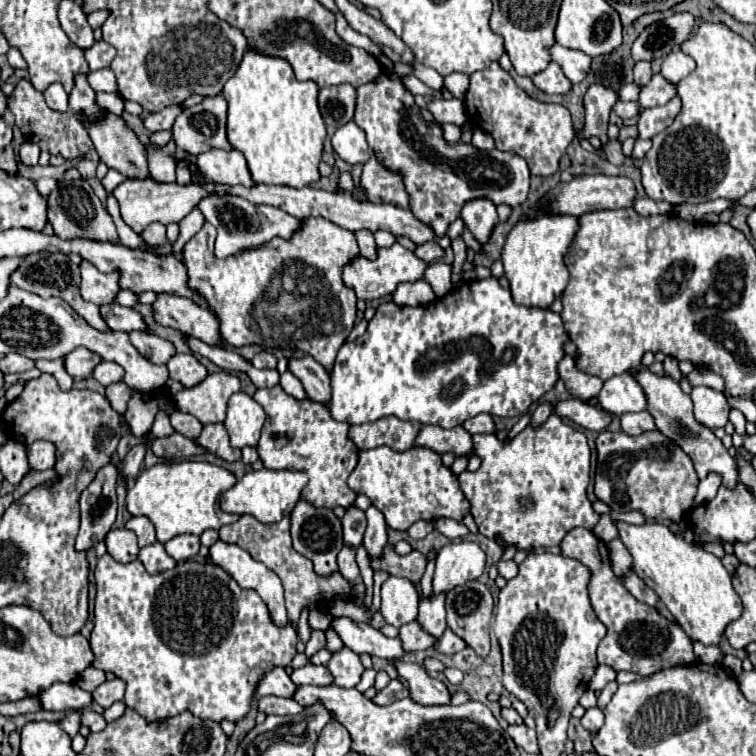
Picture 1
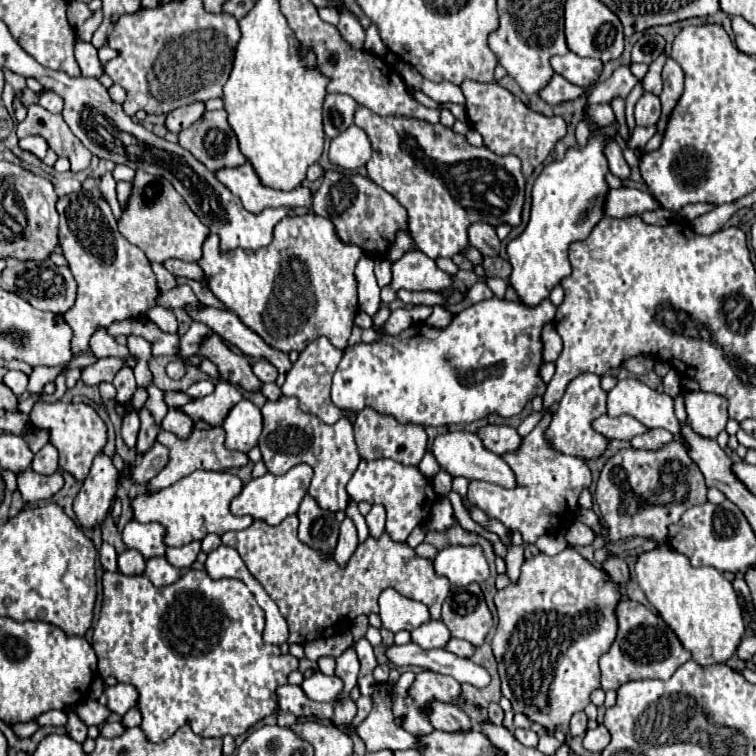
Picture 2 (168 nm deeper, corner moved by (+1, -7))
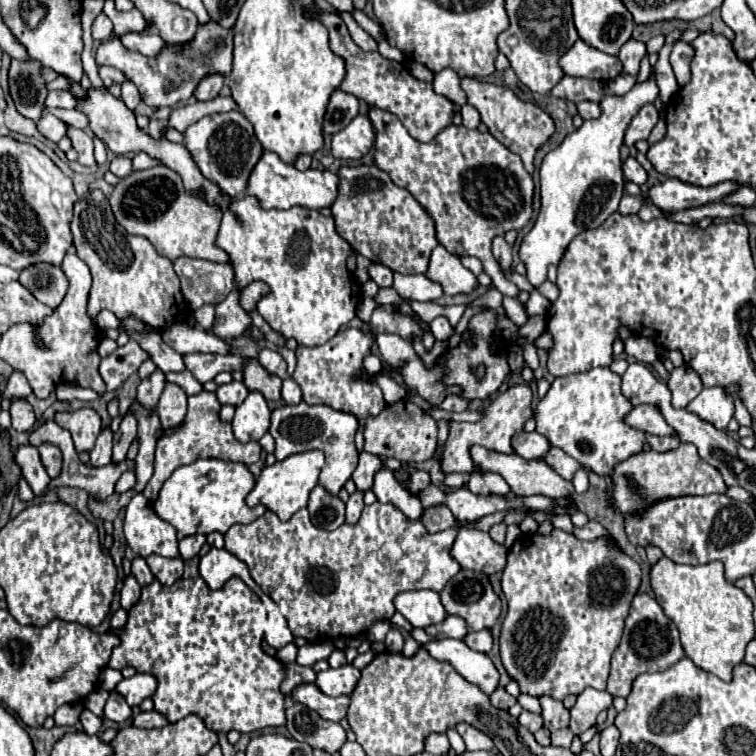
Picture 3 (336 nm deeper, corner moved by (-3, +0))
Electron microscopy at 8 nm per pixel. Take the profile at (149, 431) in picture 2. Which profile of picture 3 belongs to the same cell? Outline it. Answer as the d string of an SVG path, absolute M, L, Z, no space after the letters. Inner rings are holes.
M156 370L154 374L150 374L148 378L144 378L138 384L138 396L140 402L144 402L144 406L148 406L148 410L154 410L156 406L156 398L160 398L160 390L164 390L164 372Z

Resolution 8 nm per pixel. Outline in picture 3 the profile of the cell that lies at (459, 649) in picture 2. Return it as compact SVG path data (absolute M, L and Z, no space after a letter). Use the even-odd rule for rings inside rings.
M486 628L486 630L480 630L480 632L470 632L464 642L476 650L476 652L484 652L488 654L492 650L492 632Z

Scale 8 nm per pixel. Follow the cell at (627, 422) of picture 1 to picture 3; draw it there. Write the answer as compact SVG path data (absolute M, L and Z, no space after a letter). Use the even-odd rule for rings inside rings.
M648 434L648 436L646 436L646 442L648 442L648 444L650 444L650 448L652 448L652 450L656 450L656 452L668 452L668 450L674 450L674 448L680 444L680 440L678 440L678 438L652 436L652 434Z

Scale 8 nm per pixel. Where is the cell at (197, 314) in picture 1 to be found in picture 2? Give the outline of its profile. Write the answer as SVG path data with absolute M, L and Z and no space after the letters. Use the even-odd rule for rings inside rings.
M216 333L202 339L200 355L210 359L218 367L222 379L238 383L248 391L260 391L260 379L252 373L252 367L246 357L232 353Z

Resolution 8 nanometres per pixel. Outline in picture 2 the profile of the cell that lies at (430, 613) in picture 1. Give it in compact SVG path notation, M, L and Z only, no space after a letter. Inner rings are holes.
M296 515L284 519L278 527L254 521L248 529L224 533L222 543L240 553L248 571L266 587L266 593L280 607L290 627L288 643L332 637L348 627L348 621L352 623L358 615L378 613L378 595L390 585L404 597L424 603L430 611L430 619L440 621L440 607L450 591L448 579L436 577L432 561L418 557L406 543L396 545L388 533L378 541L368 537L366 543L358 545L352 561L344 569L340 569L332 557L324 561L320 553L298 541Z

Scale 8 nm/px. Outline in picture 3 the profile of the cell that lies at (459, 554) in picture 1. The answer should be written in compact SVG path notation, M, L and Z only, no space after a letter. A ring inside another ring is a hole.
M460 528L452 548L452 556L462 568L478 570L488 576L504 570L506 554L508 548L504 544L496 544L488 532L476 528Z

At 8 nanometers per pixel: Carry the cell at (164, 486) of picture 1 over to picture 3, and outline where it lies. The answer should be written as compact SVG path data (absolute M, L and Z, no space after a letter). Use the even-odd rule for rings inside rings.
M200 458L188 466L180 466L162 486L154 512L178 530L178 538L192 534L226 534L232 524L250 524L266 512L266 506L250 508L246 504L248 492L254 488L252 472L238 462L218 458Z

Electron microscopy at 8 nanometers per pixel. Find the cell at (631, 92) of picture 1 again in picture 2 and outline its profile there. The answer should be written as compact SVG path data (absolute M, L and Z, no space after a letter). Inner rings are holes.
M660 55L656 61L650 63L650 71L646 73L646 77L640 81L642 83L642 89L648 91L648 93L660 93L662 89L662 77L660 77L660 71L662 71L662 65L666 61L666 55Z

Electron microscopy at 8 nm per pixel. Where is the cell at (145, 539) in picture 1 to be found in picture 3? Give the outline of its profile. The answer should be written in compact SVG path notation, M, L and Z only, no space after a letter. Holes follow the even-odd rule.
M136 494L126 506L124 538L128 546L142 558L150 554L166 558L180 556L176 528L166 520L158 518L152 508L152 502L142 494Z

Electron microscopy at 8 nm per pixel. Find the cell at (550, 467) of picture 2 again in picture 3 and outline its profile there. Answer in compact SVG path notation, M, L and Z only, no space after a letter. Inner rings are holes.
M552 448L546 456L544 456L544 462L548 462L562 478L572 478L572 474L580 468L580 464L572 458L572 456L568 456L564 450L560 450L560 448Z

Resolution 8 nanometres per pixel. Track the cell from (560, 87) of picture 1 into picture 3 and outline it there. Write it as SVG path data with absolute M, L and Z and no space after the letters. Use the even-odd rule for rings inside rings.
M564 76L550 92L556 98L564 98L570 100L574 104L582 102L582 100L590 100L590 102L598 102L604 96L604 88L602 82L598 80L590 80L590 78L574 78L574 76Z

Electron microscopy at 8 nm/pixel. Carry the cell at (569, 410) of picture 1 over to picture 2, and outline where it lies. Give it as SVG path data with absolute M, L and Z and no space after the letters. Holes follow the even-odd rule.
M602 415L592 421L592 429L596 433L604 435L606 439L626 439L626 441L648 431L648 427L640 425L640 421L636 421L634 417L628 417L628 415L620 415L620 417Z

